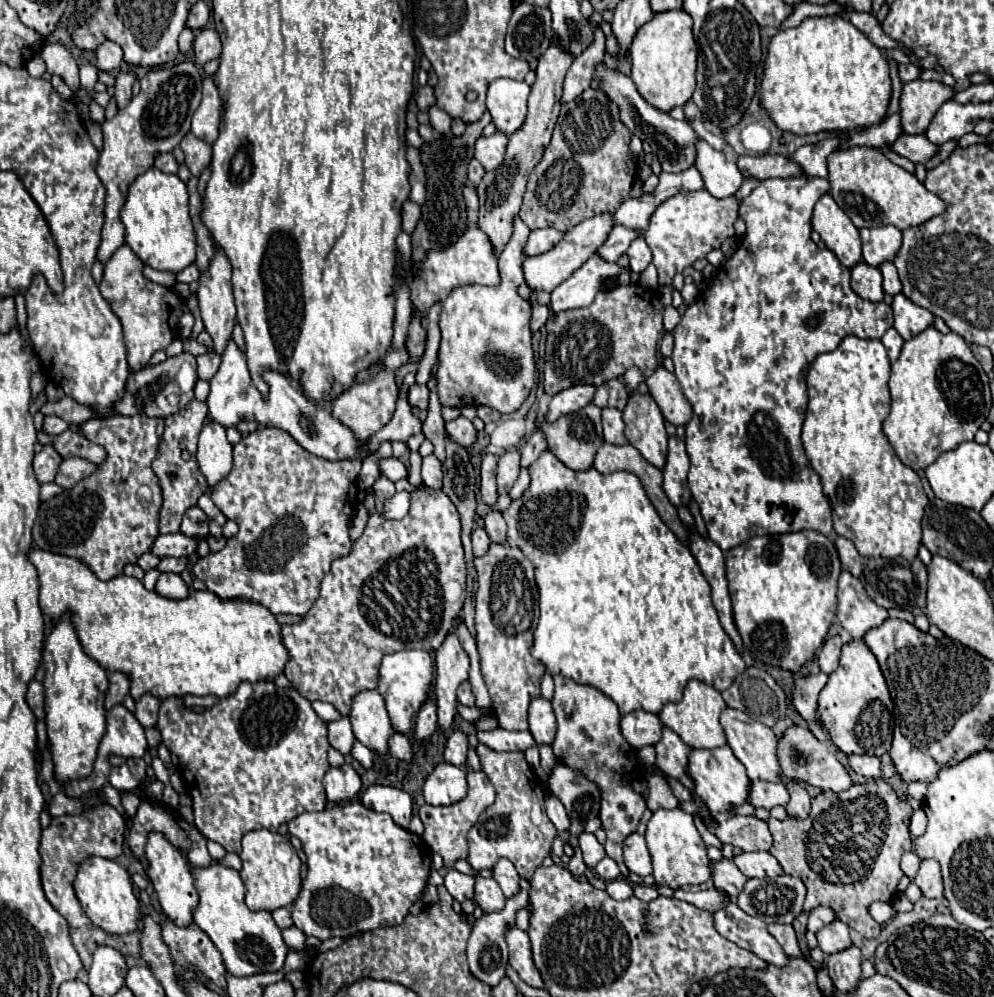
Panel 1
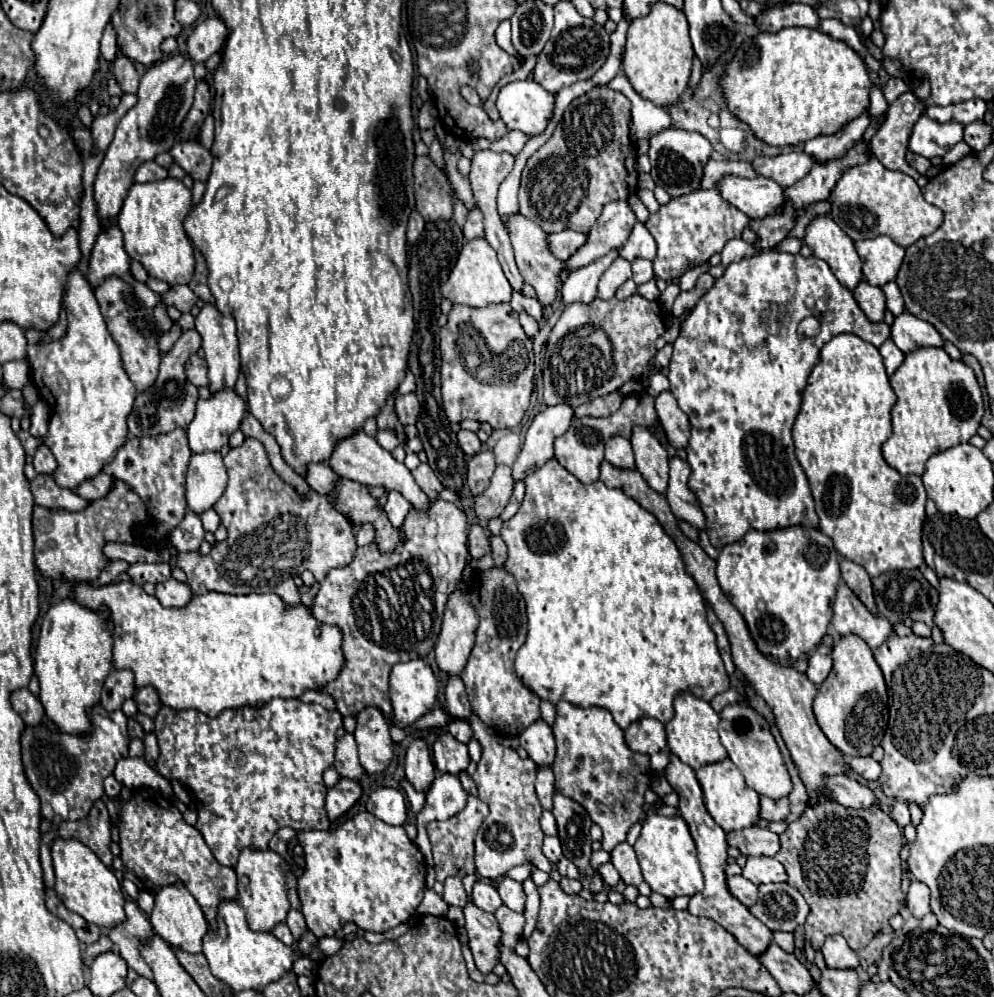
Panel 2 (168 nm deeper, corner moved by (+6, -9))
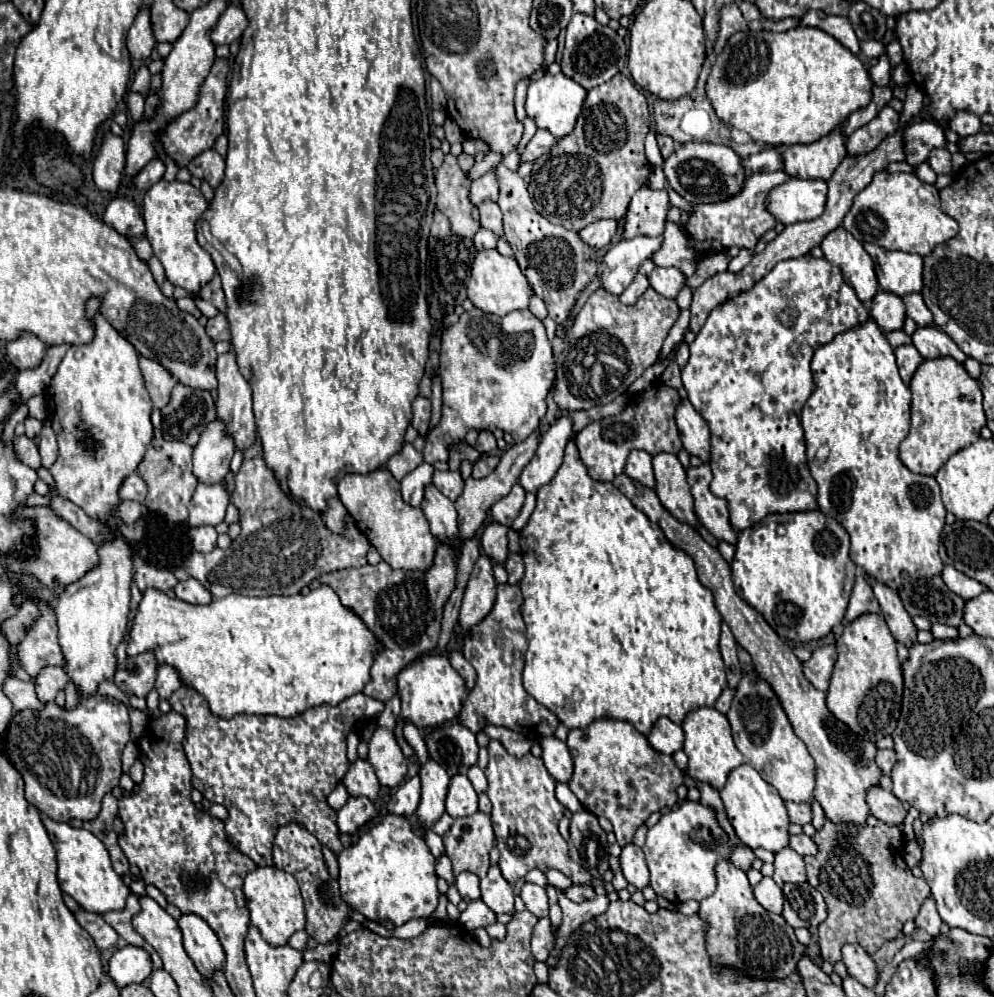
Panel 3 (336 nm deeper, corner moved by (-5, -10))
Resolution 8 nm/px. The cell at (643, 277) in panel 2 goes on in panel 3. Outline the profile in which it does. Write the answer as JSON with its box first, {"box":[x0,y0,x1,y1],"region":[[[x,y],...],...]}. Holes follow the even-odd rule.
{"box":[649,268,687,298],"region":[[[655,268],[649,276],[651,288],[665,298],[677,298],[681,288],[687,284],[685,274],[679,268]]]}

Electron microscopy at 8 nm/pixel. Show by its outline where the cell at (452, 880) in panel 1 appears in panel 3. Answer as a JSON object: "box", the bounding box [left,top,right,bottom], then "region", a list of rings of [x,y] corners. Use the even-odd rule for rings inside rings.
{"box":[455,872,481,902],"region":[[[461,872],[457,876],[457,882],[455,882],[461,898],[465,902],[471,902],[471,900],[477,900],[481,898],[481,892],[479,892],[479,878],[473,874],[473,872]]]}

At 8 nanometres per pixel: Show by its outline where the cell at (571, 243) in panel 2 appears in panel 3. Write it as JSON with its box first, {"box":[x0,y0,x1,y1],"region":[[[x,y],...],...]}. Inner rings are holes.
{"box":[579,218,619,250],"region":[[[603,218],[603,220],[597,220],[597,222],[593,222],[593,224],[589,224],[587,228],[583,228],[579,234],[581,234],[581,238],[583,238],[583,242],[587,242],[591,248],[595,248],[595,250],[605,250],[609,244],[611,244],[611,240],[613,240],[613,236],[617,234],[617,230],[619,230],[619,220],[613,220],[613,218]]]}

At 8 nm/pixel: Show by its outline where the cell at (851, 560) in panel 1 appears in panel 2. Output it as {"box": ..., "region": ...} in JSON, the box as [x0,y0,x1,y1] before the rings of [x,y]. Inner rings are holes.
{"box":[840,557,876,613],"region":[[[842,557],[840,559],[840,571],[842,571],[844,583],[860,597],[860,601],[872,613],[876,613],[876,605],[874,605],[874,597],[872,597],[872,585],[870,585],[870,575],[866,573],[866,569],[860,567],[860,565],[856,565],[854,561]]]}

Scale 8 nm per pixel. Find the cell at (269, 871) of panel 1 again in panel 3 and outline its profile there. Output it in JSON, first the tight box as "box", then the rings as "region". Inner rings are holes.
{"box":[243,866,305,946],"region":[[[267,866],[255,868],[253,872],[249,872],[245,876],[243,894],[245,894],[249,916],[251,916],[251,926],[255,926],[261,932],[263,940],[269,942],[271,946],[287,944],[291,934],[305,928],[303,898],[299,894],[299,886],[291,874],[287,874],[279,868],[267,868]]]}

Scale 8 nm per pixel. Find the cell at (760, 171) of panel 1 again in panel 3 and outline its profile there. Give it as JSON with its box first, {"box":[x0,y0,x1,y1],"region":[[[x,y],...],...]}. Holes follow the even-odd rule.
{"box":[783,128,847,180],"region":[[[835,128],[829,136],[813,144],[793,144],[783,152],[785,170],[795,178],[823,178],[829,180],[835,166],[847,156],[847,136],[841,128]]]}

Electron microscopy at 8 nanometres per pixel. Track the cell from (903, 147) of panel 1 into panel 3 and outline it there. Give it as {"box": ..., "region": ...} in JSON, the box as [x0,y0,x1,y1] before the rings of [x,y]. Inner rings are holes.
{"box":[927,148,951,174],"region":[[[933,148],[927,162],[937,174],[951,174],[951,152],[947,148]]]}

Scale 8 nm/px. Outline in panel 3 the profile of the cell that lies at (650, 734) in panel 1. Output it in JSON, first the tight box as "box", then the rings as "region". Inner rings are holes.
{"box":[647,718,683,754],"region":[[[659,718],[647,738],[649,744],[661,754],[673,754],[683,748],[683,730],[669,718]]]}

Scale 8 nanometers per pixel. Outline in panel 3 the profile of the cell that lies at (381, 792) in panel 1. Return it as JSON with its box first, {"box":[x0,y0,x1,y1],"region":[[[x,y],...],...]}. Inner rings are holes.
{"box":[387,776,421,816],"region":[[[413,776],[413,778],[405,780],[401,786],[397,786],[397,790],[391,796],[391,802],[389,802],[387,808],[389,808],[391,814],[411,816],[419,806],[419,798],[421,798],[419,776]]]}

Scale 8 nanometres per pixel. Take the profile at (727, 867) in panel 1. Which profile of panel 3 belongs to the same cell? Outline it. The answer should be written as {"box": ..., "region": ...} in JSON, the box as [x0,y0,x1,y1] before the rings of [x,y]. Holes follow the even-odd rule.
{"box":[755,876,785,914],"region":[[[765,876],[765,878],[755,886],[755,898],[757,898],[757,902],[759,902],[765,910],[769,910],[769,912],[773,912],[773,914],[781,914],[785,898],[783,898],[783,892],[781,892],[781,888],[775,884],[773,878]]]}

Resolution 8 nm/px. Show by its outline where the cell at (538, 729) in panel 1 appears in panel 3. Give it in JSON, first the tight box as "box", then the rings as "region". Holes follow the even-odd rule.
{"box":[541,736,573,782],"region":[[[555,736],[541,738],[541,748],[543,748],[543,762],[547,772],[557,780],[557,782],[569,782],[573,776],[573,760],[569,754],[569,748],[565,742],[557,740]]]}

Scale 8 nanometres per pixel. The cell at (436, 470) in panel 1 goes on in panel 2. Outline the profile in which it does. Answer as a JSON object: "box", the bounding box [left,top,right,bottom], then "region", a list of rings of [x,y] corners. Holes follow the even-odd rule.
{"box":[412,463,444,499],"region":[[[428,463],[418,465],[418,467],[412,471],[412,477],[416,479],[418,487],[420,487],[420,489],[430,497],[430,499],[436,499],[436,495],[444,489],[444,487],[440,485],[438,477],[434,475],[434,471],[430,469],[430,465],[428,465]]]}

